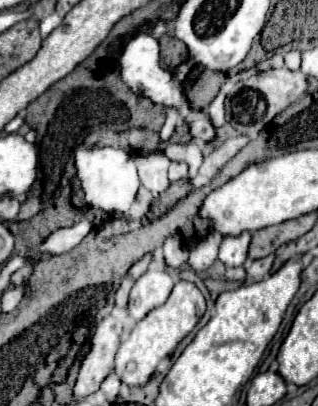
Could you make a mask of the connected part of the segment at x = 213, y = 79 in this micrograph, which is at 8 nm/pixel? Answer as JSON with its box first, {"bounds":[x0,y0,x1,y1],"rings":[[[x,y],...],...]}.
{"bounds":[183,68,227,110],"rings":[[[201,68],[199,72],[195,72],[195,76],[183,82],[189,106],[197,110],[205,110],[213,102],[213,98],[217,96],[225,80],[227,80],[227,74],[223,72],[213,72],[207,68]]]}

